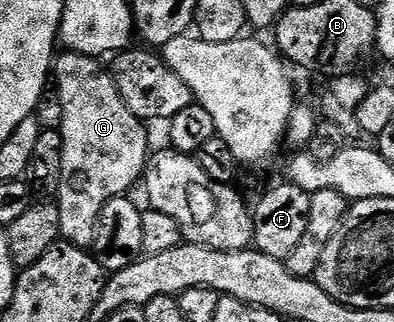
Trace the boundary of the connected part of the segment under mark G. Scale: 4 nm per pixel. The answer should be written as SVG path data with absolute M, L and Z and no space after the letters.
M62 52L52 63L53 81L58 81L56 93L62 105L62 172L56 201L60 212L62 238L73 246L85 247L93 239L98 217L108 204L108 200L120 198L131 193L134 185L143 181L146 164L150 160L152 147L146 135L147 123L138 118L124 104L114 83L114 75L101 66L97 57L88 54Z

